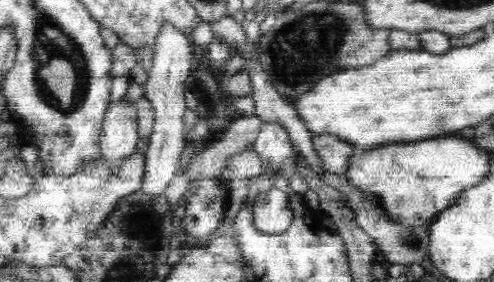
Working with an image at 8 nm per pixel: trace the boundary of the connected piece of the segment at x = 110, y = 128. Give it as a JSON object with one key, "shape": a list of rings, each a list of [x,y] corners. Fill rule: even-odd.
{"shape":[[[124,95],[111,100],[106,110],[99,141],[104,159],[110,164],[117,164],[121,157],[136,149],[139,135],[135,102]]]}

